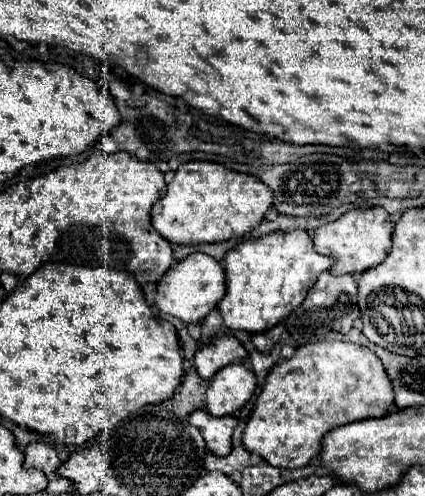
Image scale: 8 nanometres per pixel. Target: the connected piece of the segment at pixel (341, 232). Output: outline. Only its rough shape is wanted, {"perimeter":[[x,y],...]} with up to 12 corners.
{"perimeter":[[384,207],[352,209],[314,231],[330,273],[362,273],[386,259]]}

